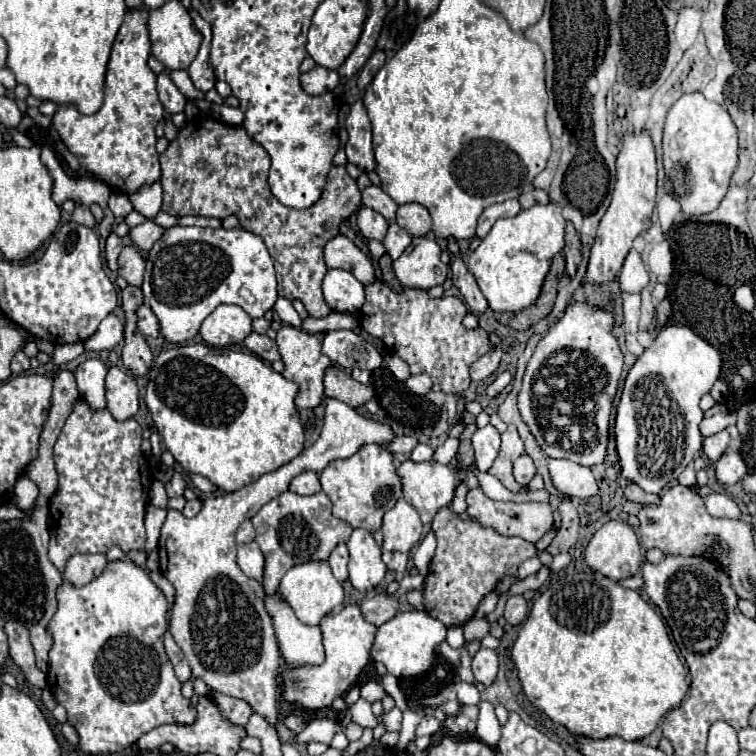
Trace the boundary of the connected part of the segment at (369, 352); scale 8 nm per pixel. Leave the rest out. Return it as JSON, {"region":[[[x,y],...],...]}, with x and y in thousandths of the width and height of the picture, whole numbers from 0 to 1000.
{"region":[[[443,437],[430,442],[427,468],[433,468],[440,481],[451,481],[456,489],[499,489],[507,481],[507,474],[496,458],[464,437]]]}

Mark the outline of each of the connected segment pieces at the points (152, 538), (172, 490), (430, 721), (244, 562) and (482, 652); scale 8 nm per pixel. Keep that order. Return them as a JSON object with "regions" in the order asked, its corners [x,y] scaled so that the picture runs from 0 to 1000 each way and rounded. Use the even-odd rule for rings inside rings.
{"regions":[[[[194,669],[192,681],[193,721],[192,728],[197,731],[209,724],[212,702],[218,689],[221,679],[218,673]]],[[[229,624],[226,635],[218,640],[222,659],[228,659],[228,656],[242,656],[242,651],[245,651],[245,646],[247,646],[247,638],[245,638],[245,635],[247,635],[247,632],[245,632],[239,624]]],[[[565,944],[565,947],[560,947],[557,955],[552,958],[549,974],[573,974],[581,963],[583,963],[583,955],[581,955],[578,950],[573,950],[573,947]]],[[[327,717],[313,722],[313,746],[329,762],[345,770],[348,765],[348,733],[337,717]]],[[[634,857],[634,862],[626,868],[626,892],[628,899],[647,907],[655,894],[657,894],[657,862],[655,860],[644,860],[644,857]]]]}

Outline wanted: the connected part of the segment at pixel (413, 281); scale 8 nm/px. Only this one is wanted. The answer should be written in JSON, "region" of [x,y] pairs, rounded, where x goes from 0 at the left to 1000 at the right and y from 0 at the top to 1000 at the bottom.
{"region":[[[546,315],[541,328],[520,347],[525,370],[538,381],[570,384],[591,370],[594,352],[581,344],[583,328],[573,315]]]}

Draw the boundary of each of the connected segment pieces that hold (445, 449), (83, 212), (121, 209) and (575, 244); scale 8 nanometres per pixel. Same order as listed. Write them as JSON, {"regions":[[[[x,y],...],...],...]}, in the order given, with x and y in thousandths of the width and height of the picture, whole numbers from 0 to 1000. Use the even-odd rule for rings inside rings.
{"regions":[[[[591,579],[589,587],[578,590],[573,598],[573,608],[583,611],[583,614],[594,614],[597,606],[602,603],[602,595],[607,593],[607,579]]],[[[102,270],[102,272],[99,272],[99,278],[97,278],[97,291],[99,291],[102,296],[118,299],[118,302],[126,299],[126,288],[123,288],[118,272],[112,272],[112,270]]],[[[147,254],[142,272],[147,275],[147,280],[149,280],[155,288],[157,288],[157,286],[160,286],[160,288],[165,288],[165,286],[176,278],[176,272],[173,272],[171,262],[168,262],[165,257],[155,257],[155,254]]],[[[750,294],[750,302],[747,302],[747,328],[745,328],[745,336],[747,336],[747,344],[750,344],[747,362],[755,368],[755,365],[761,365],[761,357],[763,357],[763,352],[769,347],[769,320],[766,320],[766,310],[761,307],[755,294]]]]}

